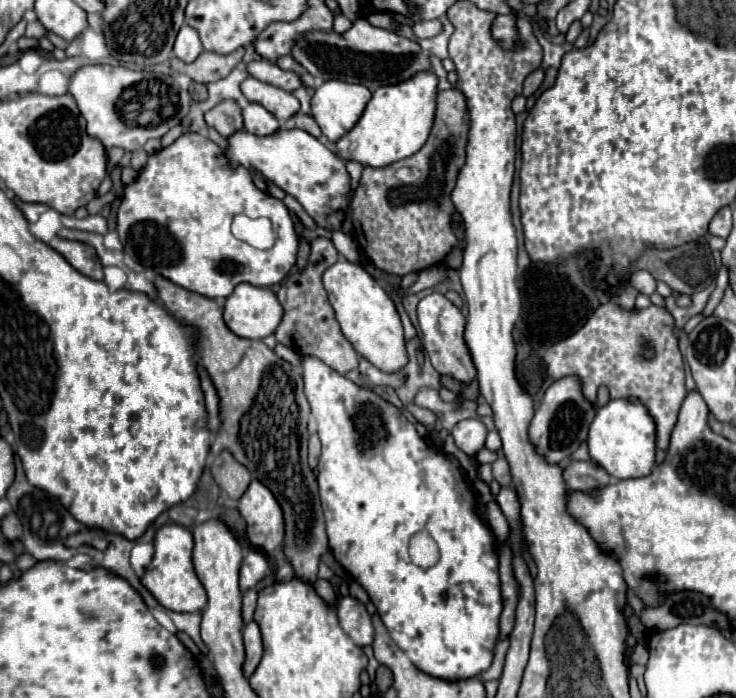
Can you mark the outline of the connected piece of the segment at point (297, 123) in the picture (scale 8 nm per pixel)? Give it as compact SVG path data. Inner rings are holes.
M296 112L292 118L286 120L284 126L286 126L286 128L300 128L300 130L312 134L314 138L320 138L320 126L316 124L316 120L314 120L312 116L308 116L308 114L304 114L304 112Z

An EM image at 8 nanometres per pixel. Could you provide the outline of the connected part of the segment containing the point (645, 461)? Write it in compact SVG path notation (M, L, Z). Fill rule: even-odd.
M610 400L602 406L588 432L588 452L592 462L602 466L612 478L628 480L628 478L642 478L648 476L654 468L654 454L656 454L656 426L654 420L648 416L648 410L638 400Z

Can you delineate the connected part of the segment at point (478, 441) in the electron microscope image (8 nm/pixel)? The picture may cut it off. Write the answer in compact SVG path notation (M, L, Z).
M476 418L462 420L462 422L458 422L452 428L452 436L454 436L456 446L462 452L466 452L468 456L474 456L476 452L480 452L484 448L486 434L488 434L486 426L480 420L476 420Z

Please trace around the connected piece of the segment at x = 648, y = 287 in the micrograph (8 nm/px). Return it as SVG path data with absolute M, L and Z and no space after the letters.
M648 272L632 274L632 276L630 276L630 284L632 284L638 292L642 292L642 294L646 294L646 296L650 296L650 294L656 292L656 280L654 280Z

